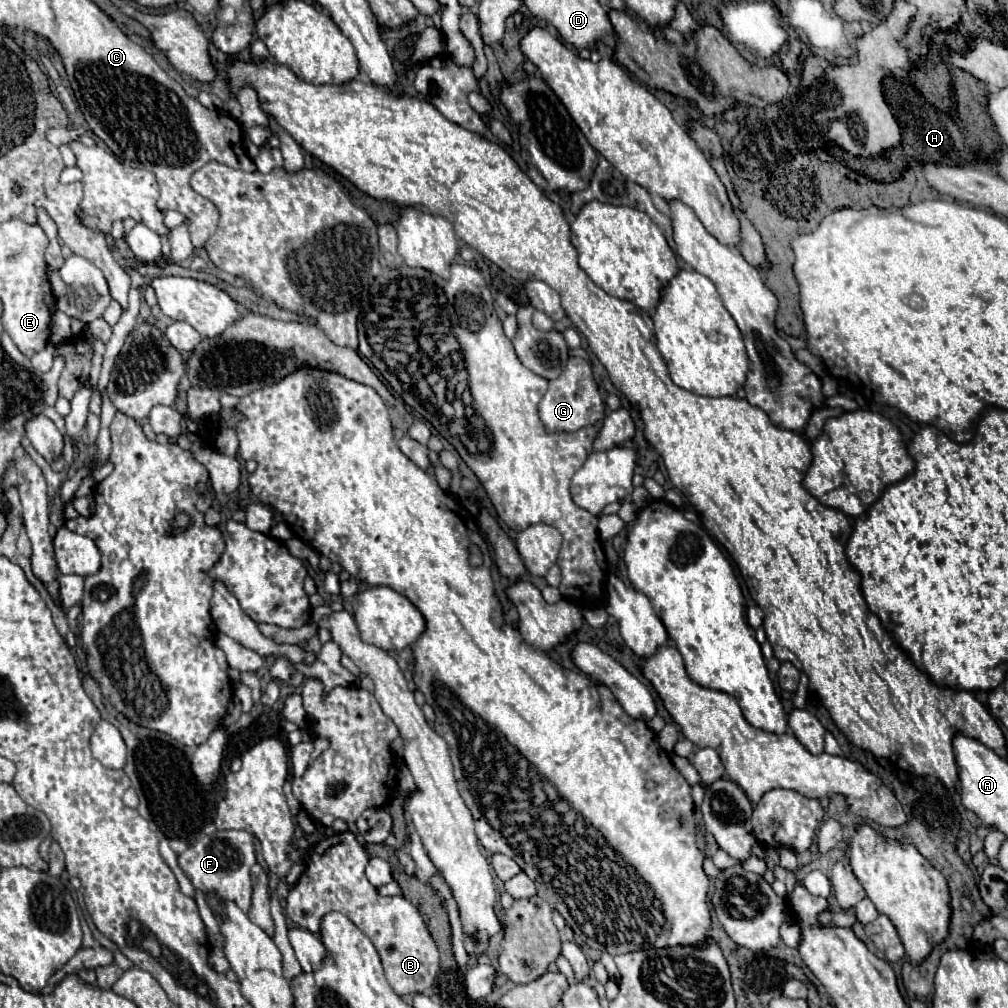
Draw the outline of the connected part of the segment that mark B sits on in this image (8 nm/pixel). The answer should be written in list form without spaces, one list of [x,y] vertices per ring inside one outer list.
[[[350,831],[322,841],[314,849],[312,859],[296,887],[286,897],[286,915],[298,927],[318,933],[320,919],[324,915],[332,911],[344,913],[374,943],[382,957],[386,979],[398,995],[426,991],[434,983],[440,969],[436,943],[412,903],[408,903],[402,895],[382,897],[376,893],[374,885],[364,875],[366,863],[366,851]]]

